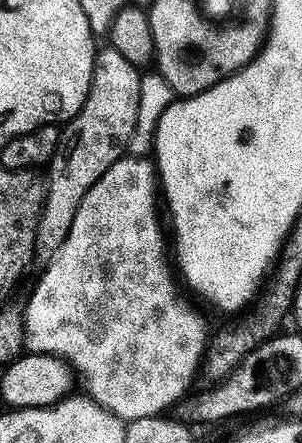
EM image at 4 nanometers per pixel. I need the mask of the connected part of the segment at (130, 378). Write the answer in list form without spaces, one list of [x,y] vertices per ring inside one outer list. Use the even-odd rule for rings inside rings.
[[[124,156],[118,158],[85,192],[81,204],[77,208],[77,216],[73,216],[73,224],[65,236],[65,240],[50,255],[47,267],[43,270],[43,275],[39,278],[39,283],[35,286],[35,291],[31,294],[31,299],[27,302],[27,310],[22,311],[23,315],[23,345],[32,354],[51,354],[55,358],[66,361],[72,371],[83,381],[86,393],[98,406],[105,407],[110,414],[115,414],[123,419],[124,423],[137,420],[139,417],[153,417],[162,415],[166,406],[174,407],[188,393],[187,385],[195,378],[195,373],[199,370],[199,361],[208,353],[209,329],[207,322],[179,295],[179,290],[175,287],[177,283],[176,275],[173,273],[172,263],[169,261],[169,242],[163,239],[163,226],[159,223],[161,218],[161,202],[157,195],[161,187],[157,181],[154,161],[143,156]]]

